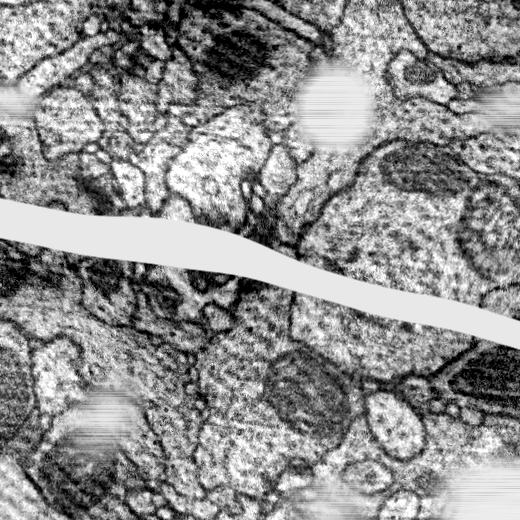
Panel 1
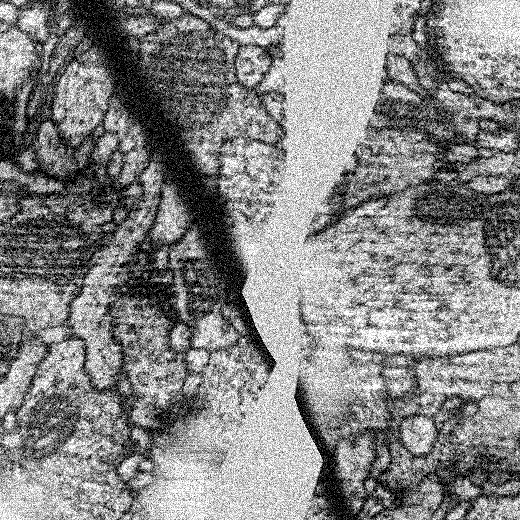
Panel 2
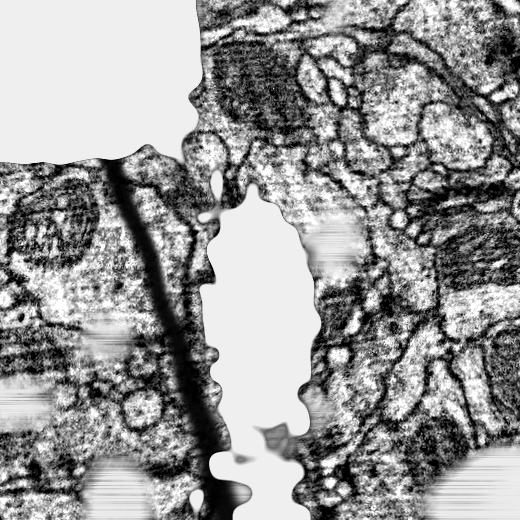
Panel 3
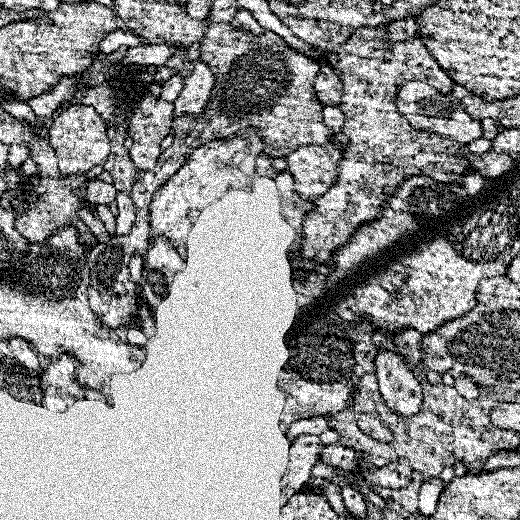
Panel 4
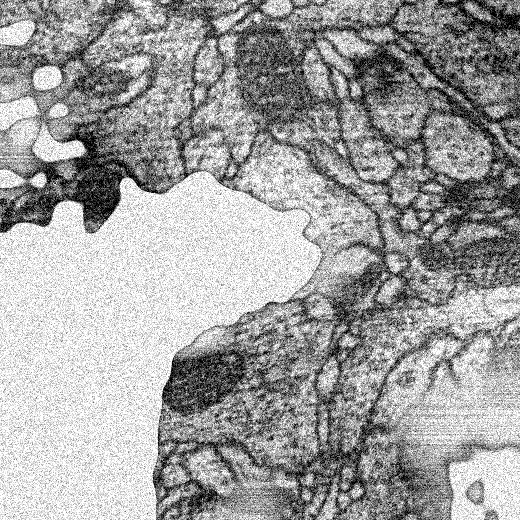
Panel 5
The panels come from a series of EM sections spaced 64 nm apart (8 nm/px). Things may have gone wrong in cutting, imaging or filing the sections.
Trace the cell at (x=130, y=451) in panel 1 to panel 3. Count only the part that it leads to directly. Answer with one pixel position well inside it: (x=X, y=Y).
(x=404, y=387)

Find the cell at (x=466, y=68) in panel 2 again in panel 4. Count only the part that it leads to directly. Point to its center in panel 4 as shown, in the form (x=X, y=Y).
(x=503, y=36)

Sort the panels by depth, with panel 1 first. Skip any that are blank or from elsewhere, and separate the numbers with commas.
1, 4, 5, 3, 2

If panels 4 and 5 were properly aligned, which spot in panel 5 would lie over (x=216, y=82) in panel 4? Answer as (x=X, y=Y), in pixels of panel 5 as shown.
(x=300, y=69)

